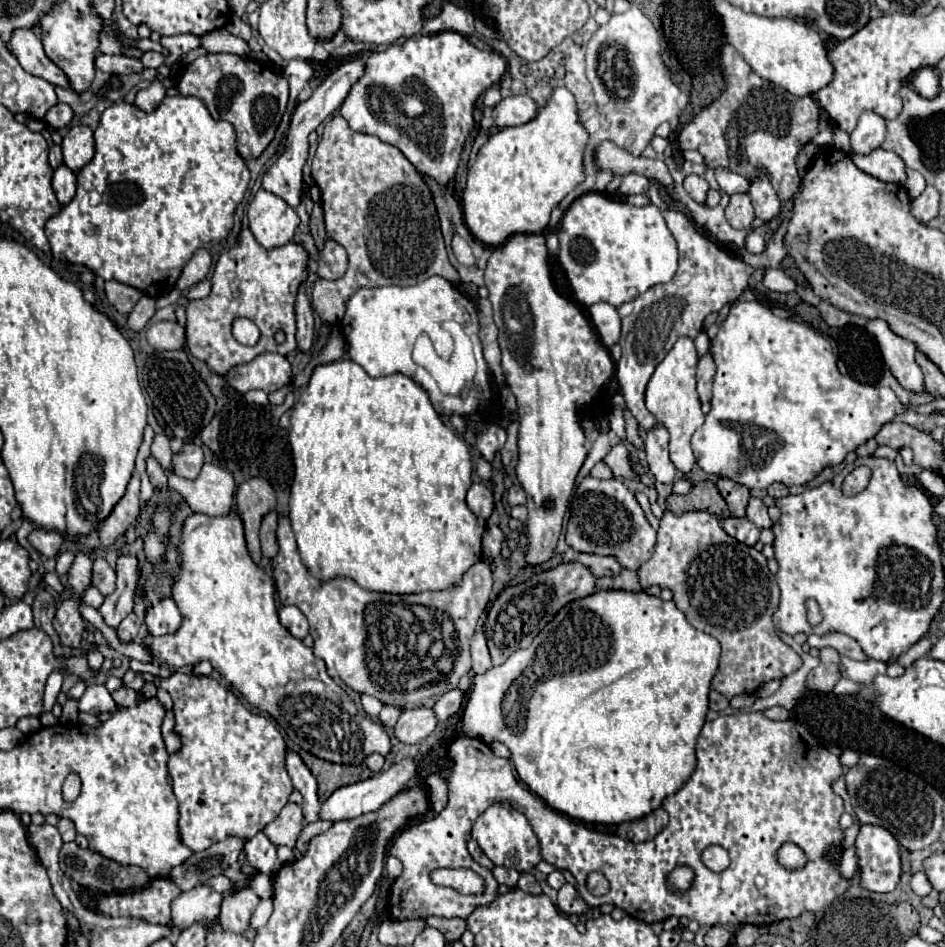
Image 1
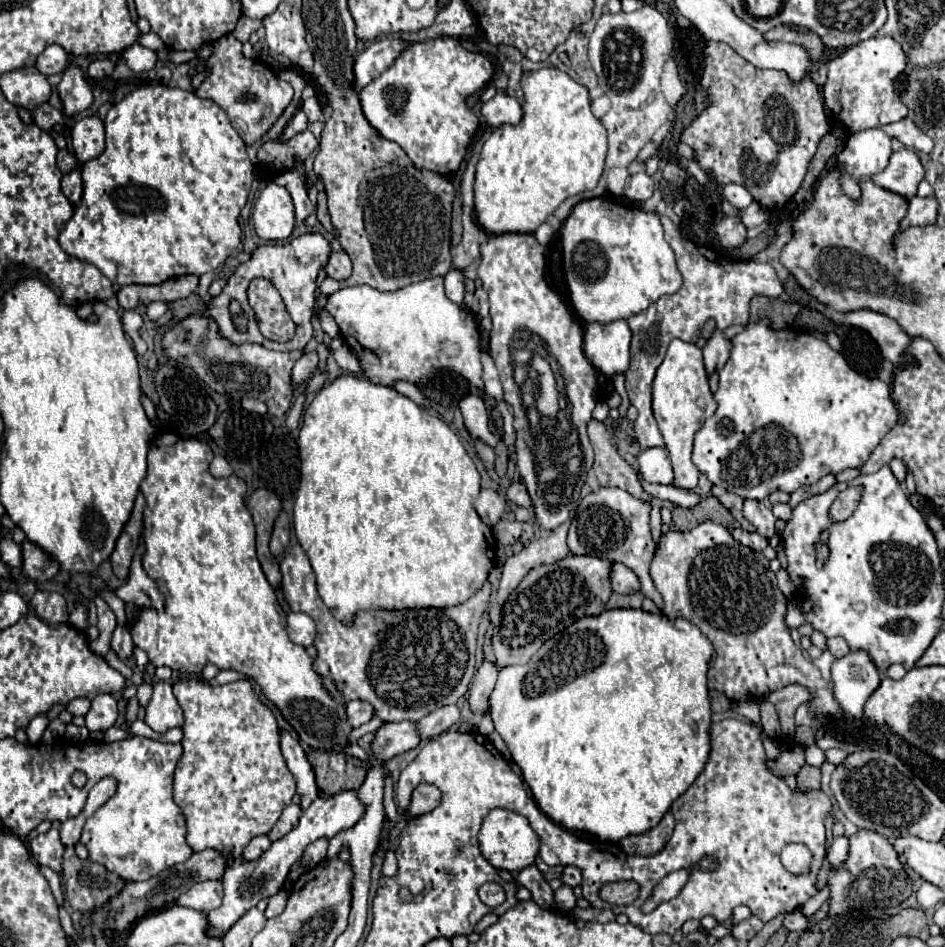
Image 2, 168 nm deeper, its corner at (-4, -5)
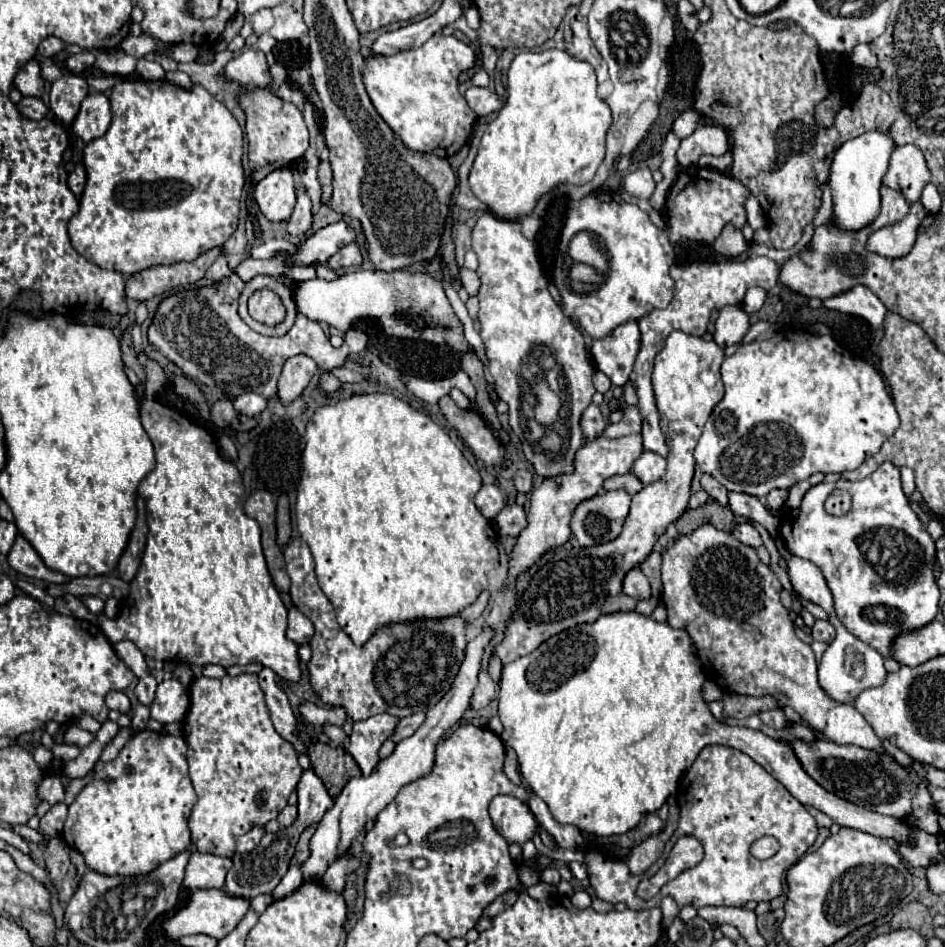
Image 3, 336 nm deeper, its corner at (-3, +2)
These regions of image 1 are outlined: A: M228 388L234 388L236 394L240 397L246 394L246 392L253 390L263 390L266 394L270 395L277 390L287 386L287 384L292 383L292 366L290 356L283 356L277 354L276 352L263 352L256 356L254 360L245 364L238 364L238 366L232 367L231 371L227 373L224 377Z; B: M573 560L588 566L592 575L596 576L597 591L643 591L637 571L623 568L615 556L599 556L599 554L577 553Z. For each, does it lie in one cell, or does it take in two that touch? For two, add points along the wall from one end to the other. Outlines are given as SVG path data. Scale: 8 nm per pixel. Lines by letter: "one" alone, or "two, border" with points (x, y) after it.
A: one
B: two, border (623, 568), (615, 575), (597, 578)

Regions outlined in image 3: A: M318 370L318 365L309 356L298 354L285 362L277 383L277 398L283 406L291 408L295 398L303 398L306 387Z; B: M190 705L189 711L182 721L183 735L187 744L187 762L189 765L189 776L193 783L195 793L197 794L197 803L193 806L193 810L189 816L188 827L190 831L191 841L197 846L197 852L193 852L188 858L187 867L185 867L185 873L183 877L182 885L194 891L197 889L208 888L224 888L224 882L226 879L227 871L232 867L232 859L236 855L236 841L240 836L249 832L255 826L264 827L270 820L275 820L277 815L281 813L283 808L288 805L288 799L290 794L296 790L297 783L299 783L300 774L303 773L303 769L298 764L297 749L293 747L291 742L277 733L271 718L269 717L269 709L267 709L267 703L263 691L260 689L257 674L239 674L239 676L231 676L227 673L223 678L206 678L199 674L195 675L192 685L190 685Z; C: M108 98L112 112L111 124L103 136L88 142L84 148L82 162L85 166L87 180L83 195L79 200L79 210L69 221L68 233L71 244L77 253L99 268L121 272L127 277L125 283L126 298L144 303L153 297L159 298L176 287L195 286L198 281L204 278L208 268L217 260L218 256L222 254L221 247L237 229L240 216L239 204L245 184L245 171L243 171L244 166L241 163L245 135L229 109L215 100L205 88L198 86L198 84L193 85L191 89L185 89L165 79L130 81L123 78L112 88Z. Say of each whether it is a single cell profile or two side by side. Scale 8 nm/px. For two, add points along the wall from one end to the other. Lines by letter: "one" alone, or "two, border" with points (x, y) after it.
A: one
B: two, border (197, 851), (214, 853), (231, 859)
C: two, border (221, 246), (211, 247), (190, 261), (179, 260), (167, 264), (159, 263), (126, 276)

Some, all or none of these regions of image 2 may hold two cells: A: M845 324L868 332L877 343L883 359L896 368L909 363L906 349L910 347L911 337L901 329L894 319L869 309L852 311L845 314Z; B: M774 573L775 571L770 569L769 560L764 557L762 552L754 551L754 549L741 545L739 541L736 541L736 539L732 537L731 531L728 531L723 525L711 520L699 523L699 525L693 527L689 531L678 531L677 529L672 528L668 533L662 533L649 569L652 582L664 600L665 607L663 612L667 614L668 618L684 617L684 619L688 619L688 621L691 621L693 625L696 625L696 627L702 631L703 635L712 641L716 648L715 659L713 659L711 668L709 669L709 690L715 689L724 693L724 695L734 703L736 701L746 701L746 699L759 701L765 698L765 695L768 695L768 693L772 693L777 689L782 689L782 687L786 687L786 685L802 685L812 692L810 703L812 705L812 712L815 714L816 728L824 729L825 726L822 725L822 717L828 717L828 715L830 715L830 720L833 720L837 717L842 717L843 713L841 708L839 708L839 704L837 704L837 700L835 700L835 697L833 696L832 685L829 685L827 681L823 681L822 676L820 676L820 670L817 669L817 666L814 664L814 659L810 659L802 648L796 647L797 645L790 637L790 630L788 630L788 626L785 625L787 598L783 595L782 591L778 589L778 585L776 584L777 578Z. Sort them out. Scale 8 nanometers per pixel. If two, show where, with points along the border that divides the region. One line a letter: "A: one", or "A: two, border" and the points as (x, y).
A: one
B: one

